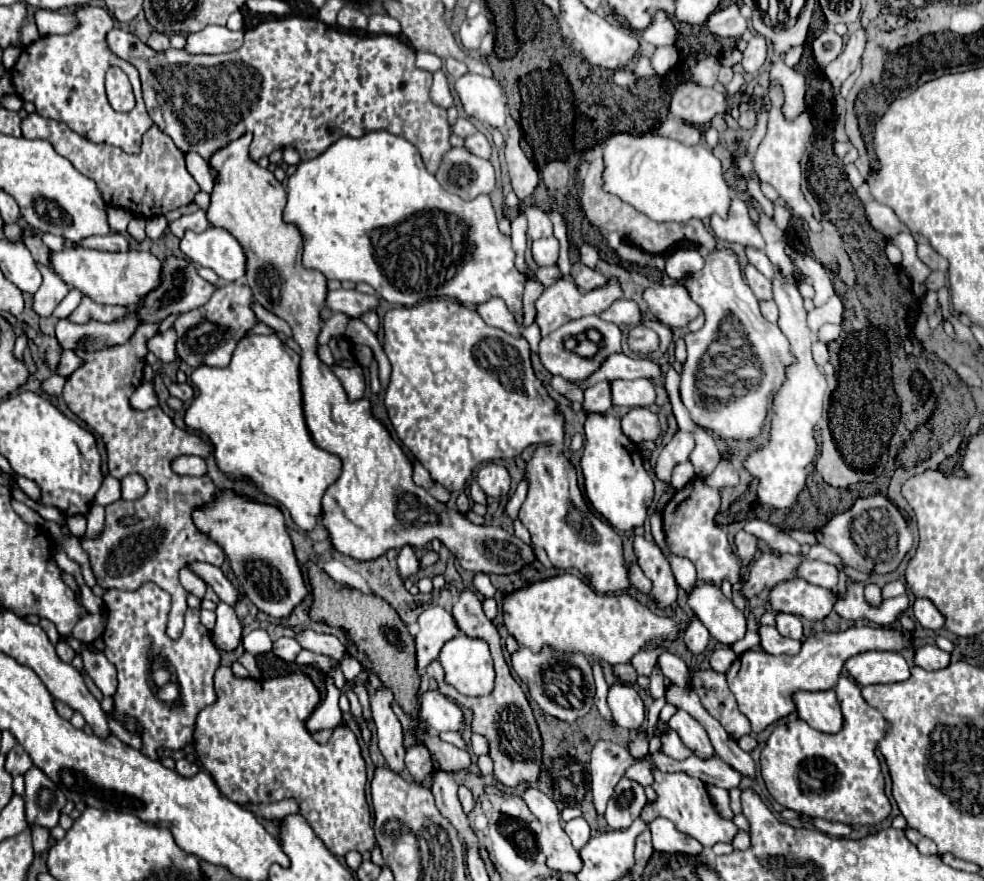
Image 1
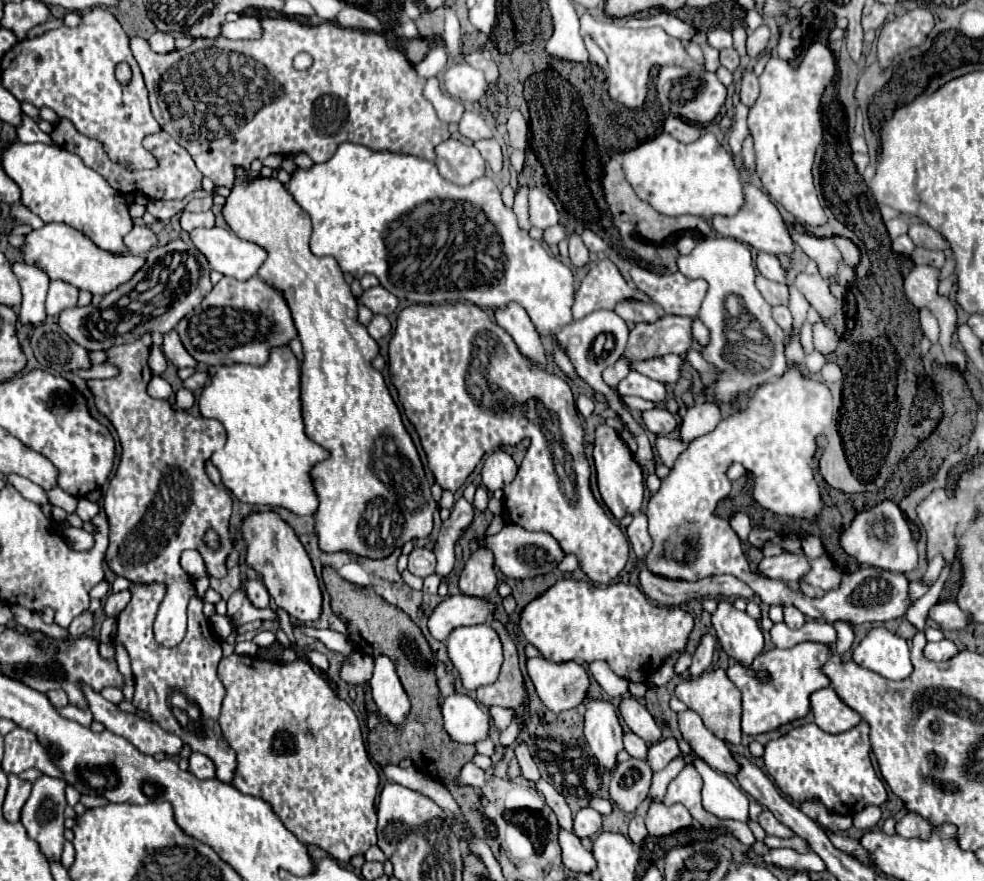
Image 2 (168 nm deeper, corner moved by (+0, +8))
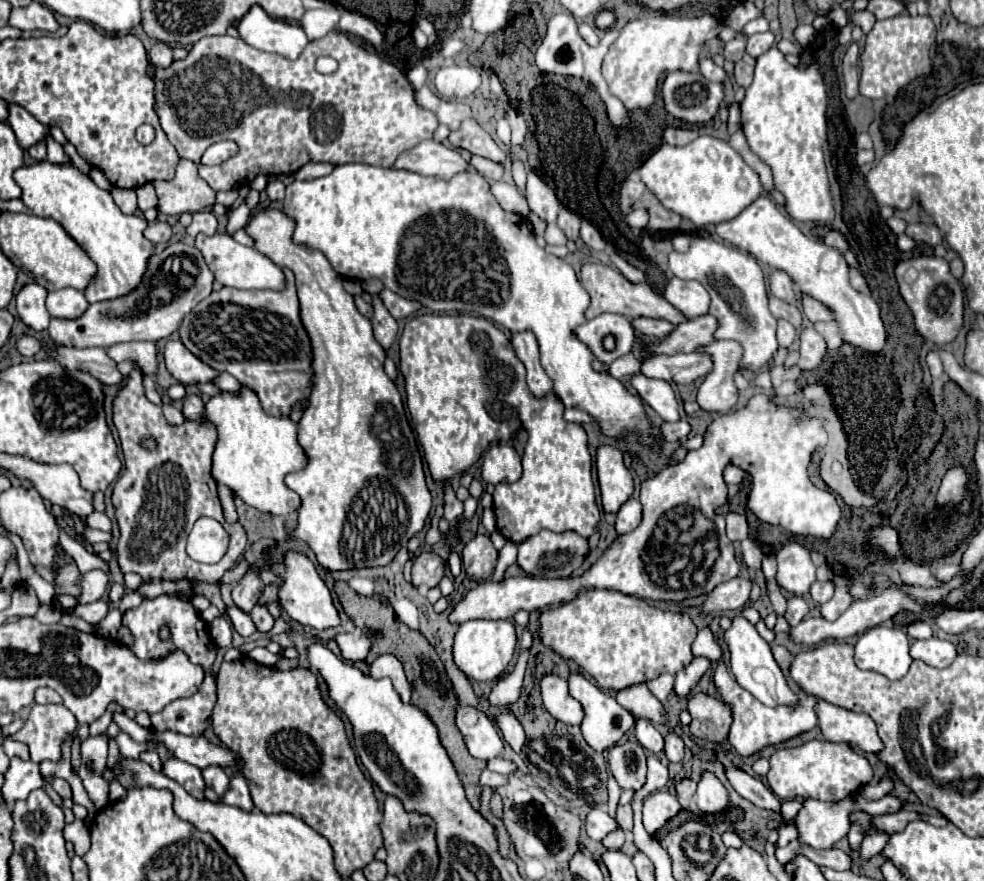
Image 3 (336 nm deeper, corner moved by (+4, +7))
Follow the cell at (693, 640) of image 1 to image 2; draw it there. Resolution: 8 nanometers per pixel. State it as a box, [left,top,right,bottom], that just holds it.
[689,633,715,677]

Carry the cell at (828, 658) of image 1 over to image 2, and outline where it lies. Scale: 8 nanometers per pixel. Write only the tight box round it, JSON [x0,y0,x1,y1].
[727,643,833,735]

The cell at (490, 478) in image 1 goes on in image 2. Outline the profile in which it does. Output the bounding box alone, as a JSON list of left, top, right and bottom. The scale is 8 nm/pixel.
[483,451,517,491]

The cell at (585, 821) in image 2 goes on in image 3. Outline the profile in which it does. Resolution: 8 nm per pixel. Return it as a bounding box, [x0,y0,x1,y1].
[585,808,619,840]

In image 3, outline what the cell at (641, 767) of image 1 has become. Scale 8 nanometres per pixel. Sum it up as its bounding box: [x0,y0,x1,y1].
[665,730,685,762]

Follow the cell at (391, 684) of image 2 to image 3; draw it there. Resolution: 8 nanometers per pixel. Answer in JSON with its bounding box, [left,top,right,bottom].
[369,654,411,702]

